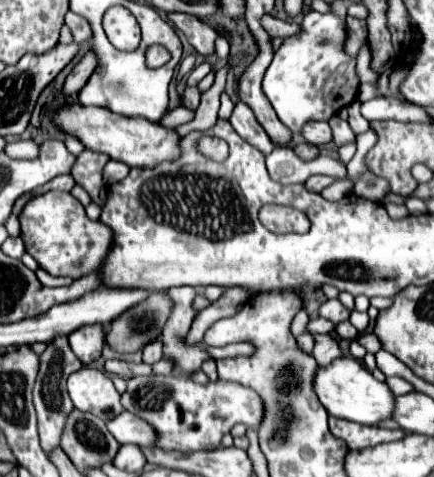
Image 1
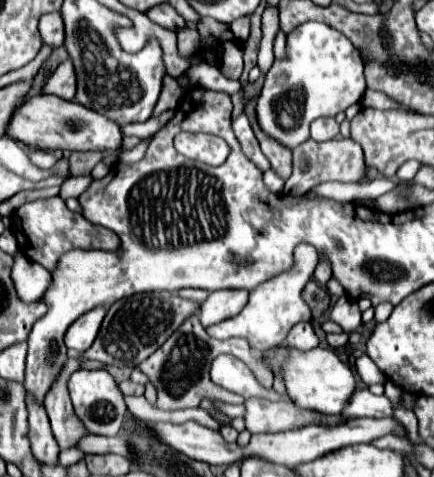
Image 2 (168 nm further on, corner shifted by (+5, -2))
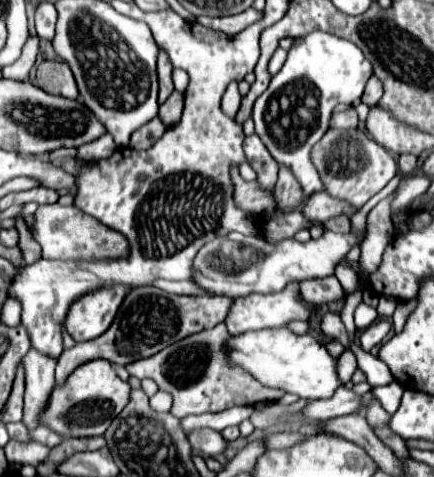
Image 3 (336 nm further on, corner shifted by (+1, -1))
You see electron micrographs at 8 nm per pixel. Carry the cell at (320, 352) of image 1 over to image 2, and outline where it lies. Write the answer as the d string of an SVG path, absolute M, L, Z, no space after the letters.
M296 323L286 337L286 345L308 351L308 349L318 347L318 337L316 337L310 323Z

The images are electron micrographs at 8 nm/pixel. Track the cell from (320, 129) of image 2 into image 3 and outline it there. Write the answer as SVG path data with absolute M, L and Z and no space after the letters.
M354 108L346 110L346 112L336 112L330 118L330 128L338 128L338 130L348 130L348 128L356 128L358 126L358 116L354 112Z

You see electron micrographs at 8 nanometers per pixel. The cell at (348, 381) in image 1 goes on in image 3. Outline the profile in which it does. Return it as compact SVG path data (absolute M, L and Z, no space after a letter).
M266 328L260 332L246 332L244 336L232 336L232 364L240 364L264 386L292 392L304 400L326 400L340 386L338 358L330 356L314 336L296 336L288 328Z

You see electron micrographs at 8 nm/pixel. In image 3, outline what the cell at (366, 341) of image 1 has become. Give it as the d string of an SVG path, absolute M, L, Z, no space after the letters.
M346 350L346 354L340 356L340 370L344 376L352 376L356 372L356 356Z

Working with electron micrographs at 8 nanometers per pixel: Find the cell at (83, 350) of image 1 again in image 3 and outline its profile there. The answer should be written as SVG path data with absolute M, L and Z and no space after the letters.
M100 288L100 292L94 292L92 296L84 296L84 300L78 300L76 304L72 304L72 312L68 312L68 320L66 320L68 334L76 342L88 342L88 340L98 338L112 324L126 292L128 288Z

